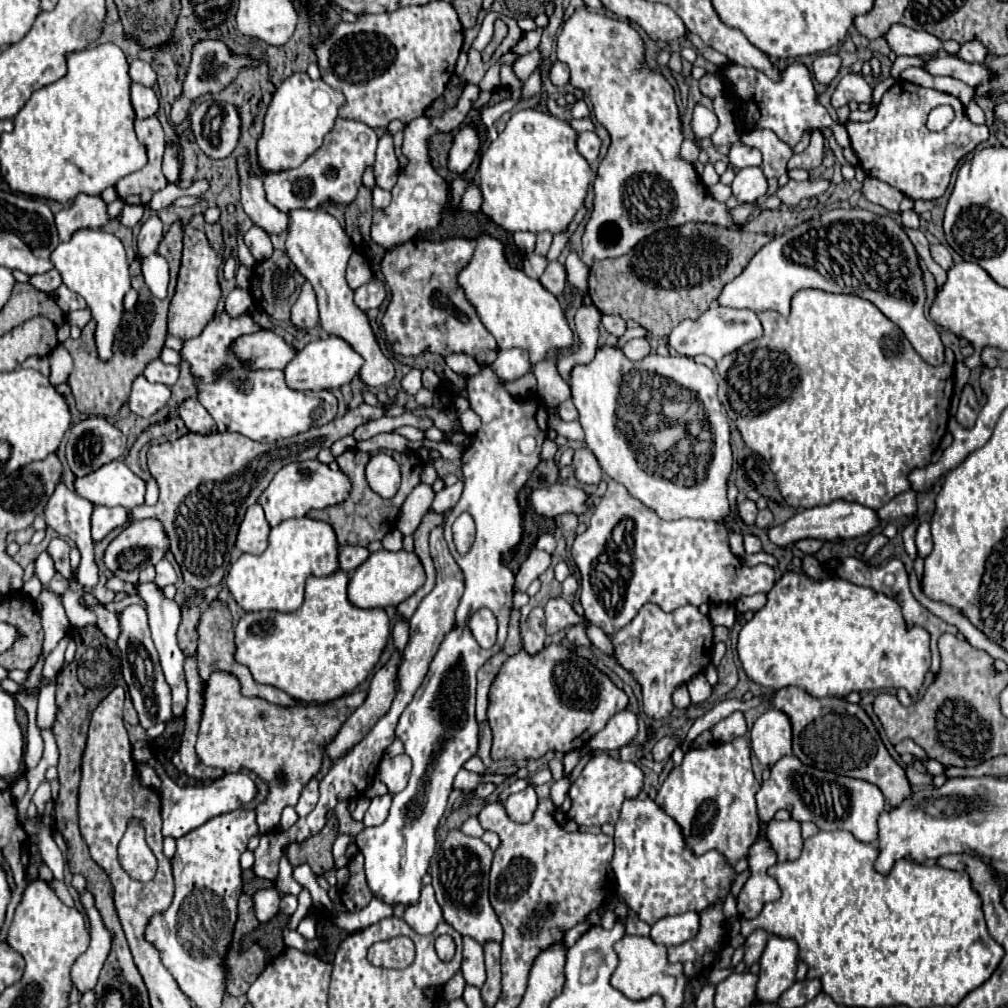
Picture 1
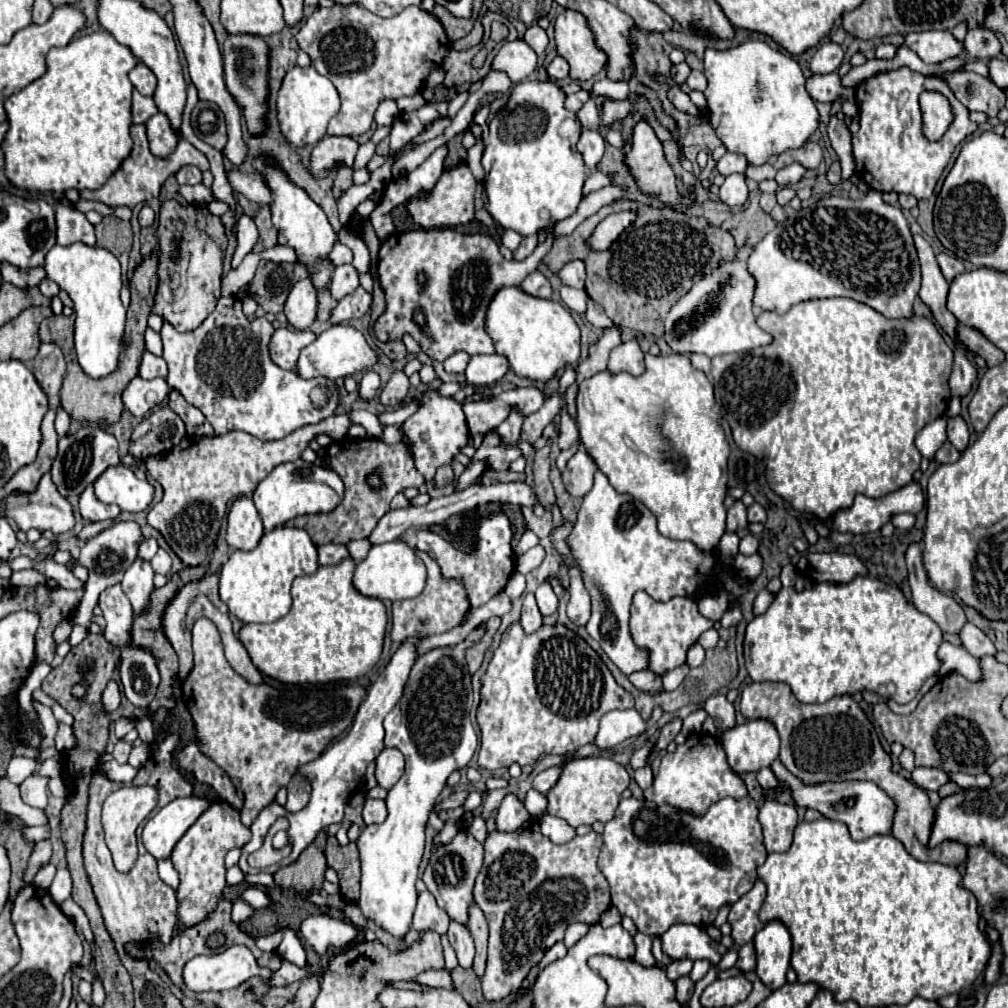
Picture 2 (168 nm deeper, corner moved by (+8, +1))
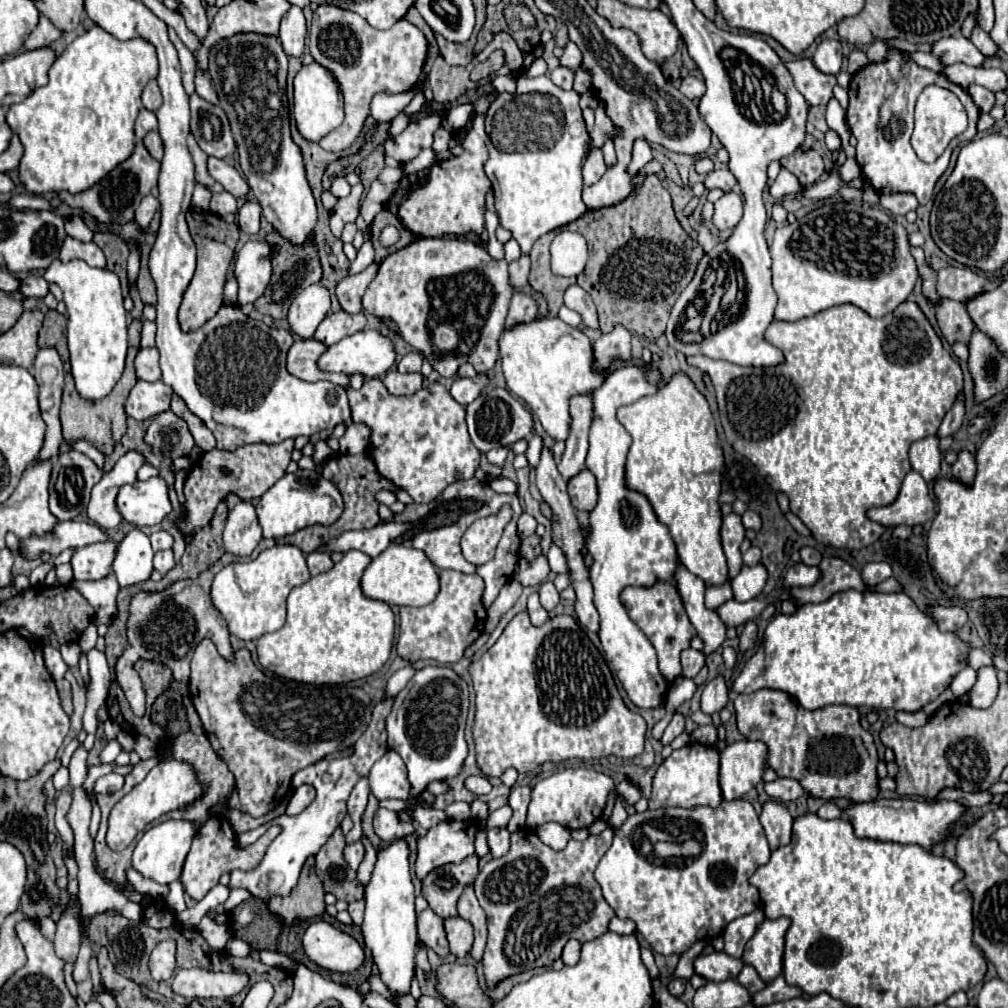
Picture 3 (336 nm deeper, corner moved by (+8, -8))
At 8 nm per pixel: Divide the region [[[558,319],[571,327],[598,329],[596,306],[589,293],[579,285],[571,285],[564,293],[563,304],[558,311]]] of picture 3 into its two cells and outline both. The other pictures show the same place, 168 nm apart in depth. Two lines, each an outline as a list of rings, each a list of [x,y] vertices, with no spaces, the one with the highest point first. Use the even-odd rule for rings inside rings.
[[[571,285],[564,293],[563,303],[569,310],[576,311],[581,316],[582,326],[598,329],[599,321],[596,306],[589,293],[579,285]]]
[[[563,303],[558,311],[558,319],[567,323],[571,327],[582,328],[581,316],[576,311],[569,310]]]

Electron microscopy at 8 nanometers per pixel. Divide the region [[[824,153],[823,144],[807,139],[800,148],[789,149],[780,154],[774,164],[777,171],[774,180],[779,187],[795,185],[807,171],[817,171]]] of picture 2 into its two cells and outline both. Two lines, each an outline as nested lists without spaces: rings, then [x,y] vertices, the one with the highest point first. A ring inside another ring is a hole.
[[[807,139],[803,146],[800,148],[789,149],[780,154],[774,164],[776,170],[781,170],[786,166],[790,166],[793,163],[799,163],[801,166],[805,167],[807,171],[817,171],[817,166],[821,162],[824,153],[823,144]]]
[[[793,163],[790,166],[786,166],[781,170],[777,171],[774,180],[777,181],[779,187],[795,185],[796,182],[799,182],[803,178],[804,174],[807,172],[807,169],[799,163]]]

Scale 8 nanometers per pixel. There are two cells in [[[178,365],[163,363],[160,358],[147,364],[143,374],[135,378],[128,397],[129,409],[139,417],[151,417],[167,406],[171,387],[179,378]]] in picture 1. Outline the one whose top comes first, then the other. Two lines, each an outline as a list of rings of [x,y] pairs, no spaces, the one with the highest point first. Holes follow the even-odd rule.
[[[160,358],[154,359],[151,363],[147,364],[143,372],[144,377],[151,383],[163,383],[169,388],[176,383],[179,378],[178,365],[170,365],[163,363]]]
[[[143,374],[135,378],[128,397],[129,409],[139,417],[151,417],[167,406],[171,389],[163,383],[151,383]]]

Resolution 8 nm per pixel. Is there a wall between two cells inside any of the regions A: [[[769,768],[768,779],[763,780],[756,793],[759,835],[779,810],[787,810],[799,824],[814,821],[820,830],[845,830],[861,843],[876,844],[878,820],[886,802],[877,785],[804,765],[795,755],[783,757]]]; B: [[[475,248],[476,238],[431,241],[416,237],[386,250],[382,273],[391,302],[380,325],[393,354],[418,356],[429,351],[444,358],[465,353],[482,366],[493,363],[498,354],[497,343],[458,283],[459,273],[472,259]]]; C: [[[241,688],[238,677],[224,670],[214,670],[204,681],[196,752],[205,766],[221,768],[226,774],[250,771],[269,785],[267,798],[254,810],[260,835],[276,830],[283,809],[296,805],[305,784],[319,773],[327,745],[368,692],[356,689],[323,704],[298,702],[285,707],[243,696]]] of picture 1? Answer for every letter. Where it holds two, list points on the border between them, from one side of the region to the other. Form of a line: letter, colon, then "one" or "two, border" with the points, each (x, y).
A: one
B: one
C: one

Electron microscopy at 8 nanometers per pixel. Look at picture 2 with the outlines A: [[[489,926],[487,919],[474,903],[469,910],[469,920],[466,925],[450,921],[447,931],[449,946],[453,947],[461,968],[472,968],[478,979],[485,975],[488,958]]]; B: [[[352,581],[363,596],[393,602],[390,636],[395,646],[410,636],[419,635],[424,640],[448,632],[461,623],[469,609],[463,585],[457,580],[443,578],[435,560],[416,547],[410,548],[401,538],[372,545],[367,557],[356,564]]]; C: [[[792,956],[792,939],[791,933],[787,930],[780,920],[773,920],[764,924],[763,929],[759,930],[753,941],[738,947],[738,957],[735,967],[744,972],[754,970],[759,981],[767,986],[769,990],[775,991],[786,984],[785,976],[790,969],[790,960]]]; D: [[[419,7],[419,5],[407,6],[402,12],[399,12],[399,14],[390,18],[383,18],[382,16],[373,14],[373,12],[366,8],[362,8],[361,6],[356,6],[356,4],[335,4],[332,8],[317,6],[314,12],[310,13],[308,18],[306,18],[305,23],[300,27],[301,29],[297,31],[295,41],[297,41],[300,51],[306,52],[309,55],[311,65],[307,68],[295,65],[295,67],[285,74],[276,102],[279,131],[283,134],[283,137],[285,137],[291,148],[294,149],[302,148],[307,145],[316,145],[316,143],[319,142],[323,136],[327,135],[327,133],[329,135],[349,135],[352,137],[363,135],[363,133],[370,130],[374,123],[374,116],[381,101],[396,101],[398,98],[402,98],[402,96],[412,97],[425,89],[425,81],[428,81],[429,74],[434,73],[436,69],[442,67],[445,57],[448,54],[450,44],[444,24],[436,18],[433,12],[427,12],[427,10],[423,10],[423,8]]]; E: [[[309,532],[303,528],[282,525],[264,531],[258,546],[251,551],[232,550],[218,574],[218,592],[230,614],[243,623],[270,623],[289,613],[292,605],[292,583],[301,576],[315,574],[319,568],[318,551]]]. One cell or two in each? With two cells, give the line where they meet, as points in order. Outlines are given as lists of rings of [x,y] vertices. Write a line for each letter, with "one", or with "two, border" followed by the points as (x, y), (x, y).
A: two, border (466, 924), (475, 949), (472, 967)
B: two, border (413, 549), (426, 569), (424, 585), (413, 597), (392, 601)
C: two, border (752, 941), (755, 953), (754, 969)
D: two, border (311, 64), (315, 70), (332, 83), (339, 97), (339, 107), (327, 122), (327, 132)
E: one

